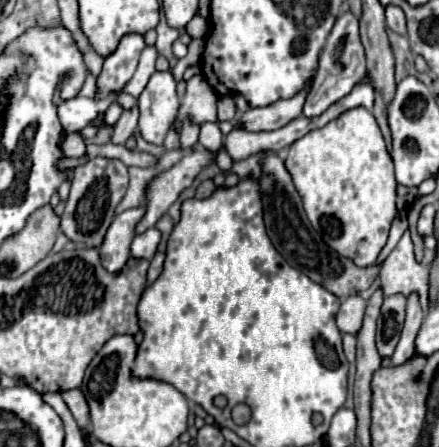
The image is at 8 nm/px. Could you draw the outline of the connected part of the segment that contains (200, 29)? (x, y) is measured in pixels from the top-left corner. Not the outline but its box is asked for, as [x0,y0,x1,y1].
[186,16,208,38]

